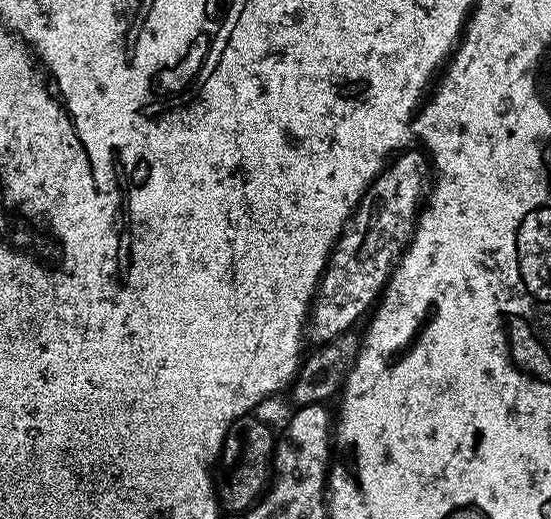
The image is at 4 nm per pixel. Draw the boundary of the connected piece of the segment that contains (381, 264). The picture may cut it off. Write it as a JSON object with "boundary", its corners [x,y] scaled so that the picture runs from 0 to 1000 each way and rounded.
{"boundary":[[[731,289],[721,303],[710,304],[673,349],[599,484],[592,524],[577,543],[555,624],[554,644],[570,665],[599,661],[610,647],[637,636],[642,620],[684,586],[730,486],[751,453],[777,360],[777,314],[764,289],[744,289]]]}

